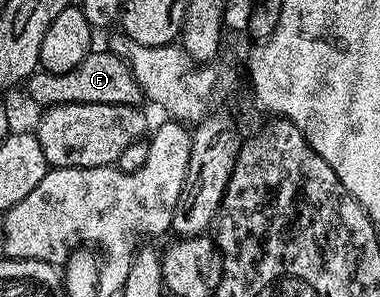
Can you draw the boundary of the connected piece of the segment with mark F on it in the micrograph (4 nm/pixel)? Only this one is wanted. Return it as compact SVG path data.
M107 51L88 53L78 67L70 67L65 73L37 71L26 82L32 101L39 107L65 105L66 103L114 103L115 105L139 106L142 101L140 84L124 59Z

